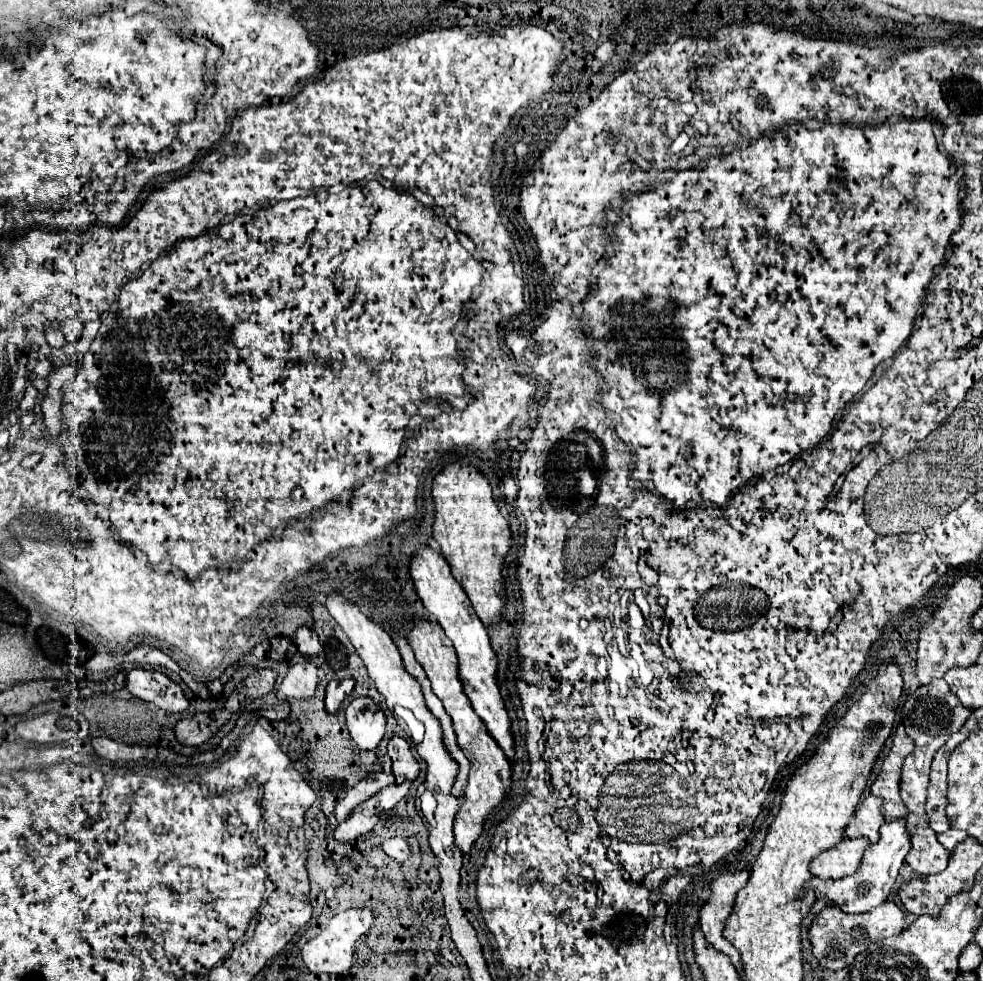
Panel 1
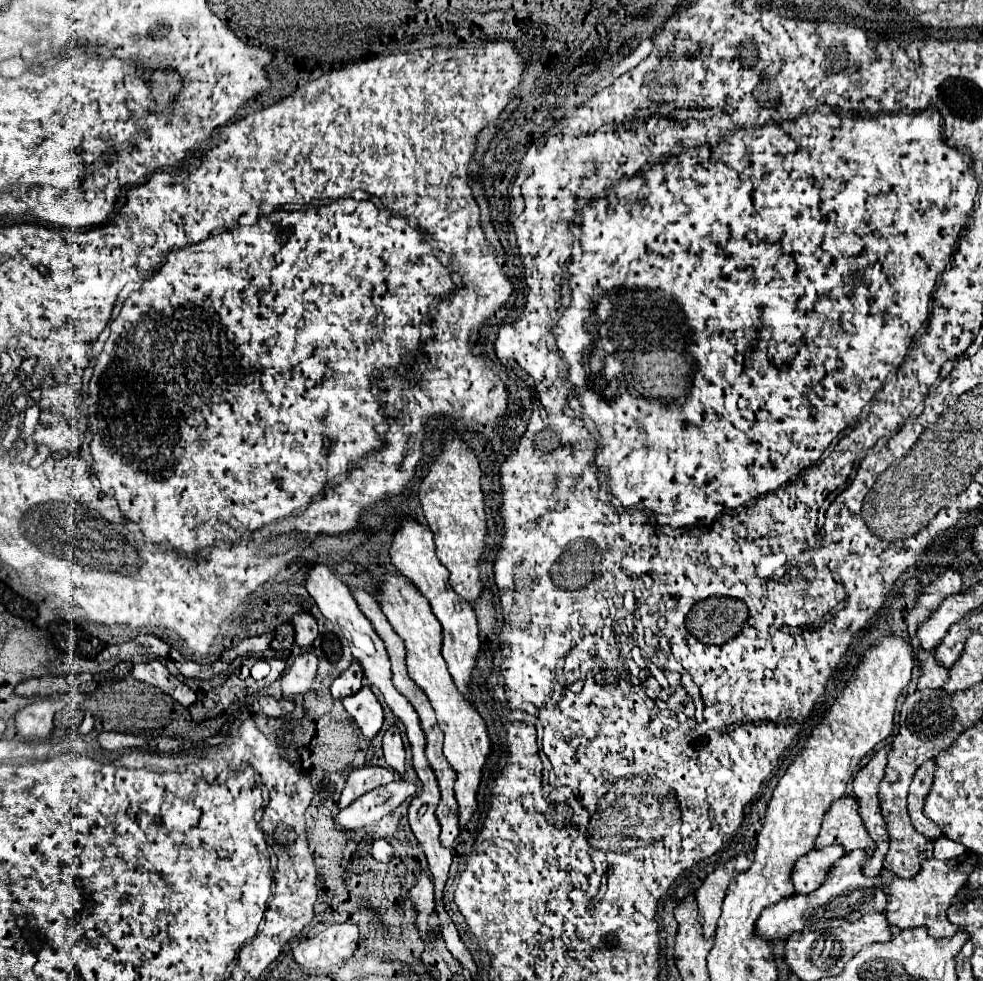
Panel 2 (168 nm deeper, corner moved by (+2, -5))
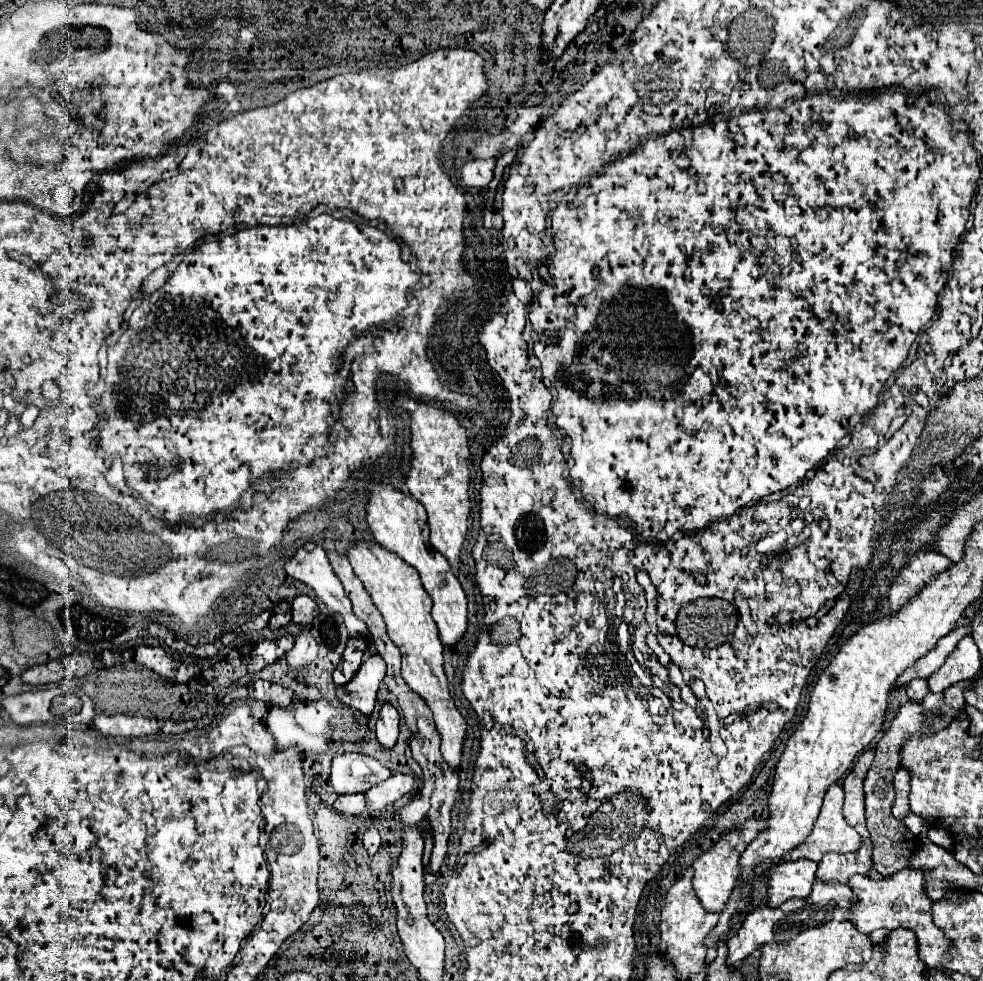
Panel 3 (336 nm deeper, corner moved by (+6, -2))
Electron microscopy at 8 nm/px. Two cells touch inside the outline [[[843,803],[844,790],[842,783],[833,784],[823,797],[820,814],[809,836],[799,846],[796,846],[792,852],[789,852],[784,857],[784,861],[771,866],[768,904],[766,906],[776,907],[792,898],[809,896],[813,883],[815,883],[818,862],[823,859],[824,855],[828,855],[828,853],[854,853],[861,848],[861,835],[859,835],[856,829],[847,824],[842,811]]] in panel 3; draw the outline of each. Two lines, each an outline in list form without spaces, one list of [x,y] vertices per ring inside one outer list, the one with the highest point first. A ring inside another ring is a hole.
[[[842,783],[833,784],[823,797],[822,808],[813,830],[809,833],[809,836],[805,838],[804,842],[801,842],[799,846],[796,846],[792,852],[789,852],[789,854],[784,857],[784,861],[806,859],[818,863],[823,859],[823,856],[828,855],[828,853],[848,854],[857,852],[862,844],[861,835],[859,835],[856,829],[847,824],[842,811],[843,803],[844,790]]]
[[[811,860],[781,861],[771,866],[768,904],[776,907],[792,898],[805,898],[815,883],[818,863]]]

